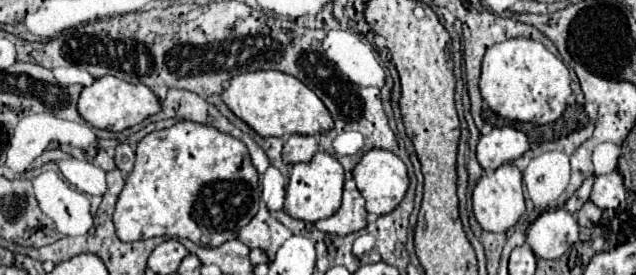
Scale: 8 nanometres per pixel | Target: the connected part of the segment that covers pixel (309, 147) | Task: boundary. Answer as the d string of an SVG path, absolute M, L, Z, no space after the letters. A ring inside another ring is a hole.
M291 134L283 146L283 162L295 164L295 162L307 162L317 152L317 138L315 136L303 136L303 134Z

